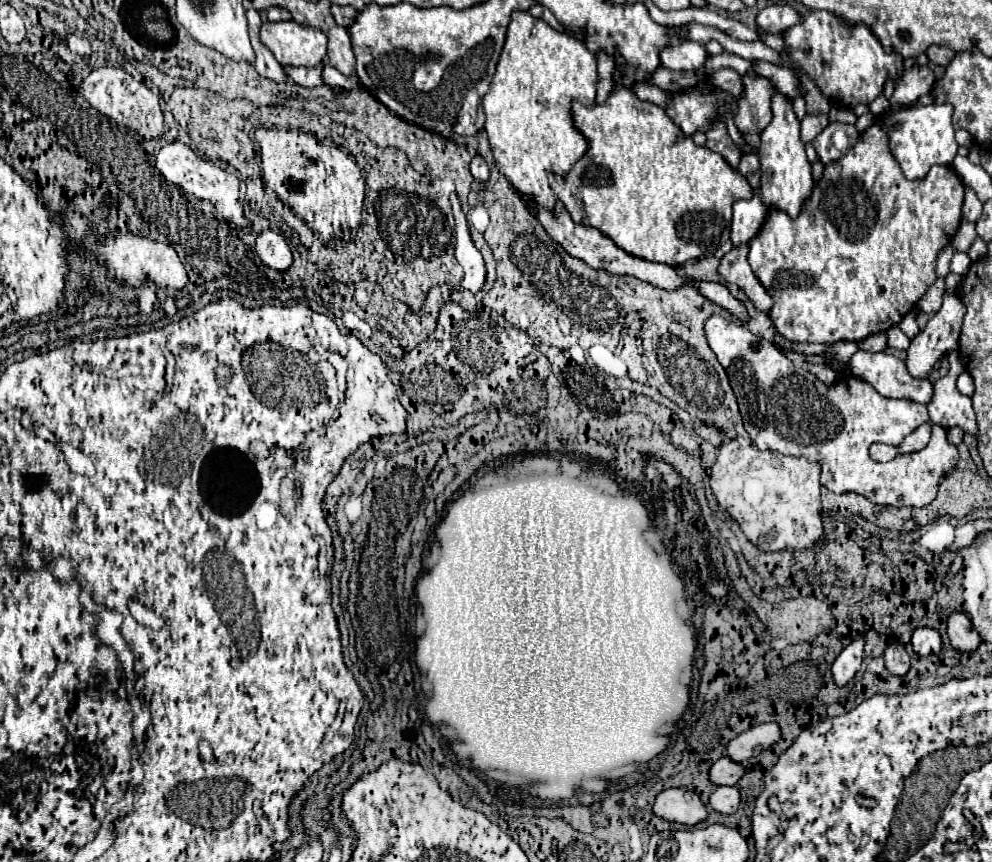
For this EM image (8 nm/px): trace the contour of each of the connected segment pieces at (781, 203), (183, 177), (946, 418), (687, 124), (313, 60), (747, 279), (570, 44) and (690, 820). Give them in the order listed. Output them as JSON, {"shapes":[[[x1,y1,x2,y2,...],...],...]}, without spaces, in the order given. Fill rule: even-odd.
{"shapes":[[[776,92,776,100,772,100,772,112,774,112,772,122,760,134,758,160,762,166,762,178,760,178,758,196,768,208,782,210,788,216,796,218,814,188,812,168,804,152,804,142,800,140,800,122,796,120,796,114,792,112,790,98]],[[172,142,168,146,164,146,158,156,156,156,156,168,160,170,160,174,166,178,166,182,174,182,178,188,182,188,186,194,192,194,196,198,206,198,212,200,218,206,218,214,226,220,232,220,238,228,248,228,250,222,244,218,244,208,238,200,238,178,226,170,222,170,220,166,216,166,210,160,200,158,192,148,188,148,182,142]],[[958,350,950,352,947,356,950,364,950,372,934,382,934,396,928,404,928,412,934,424,940,424,942,428,960,426,964,432,976,436,976,416,974,408,968,396,960,394,956,388,958,374,964,372,964,364,960,360]],[[698,86,672,92,674,100,666,114,680,126,682,134,692,136,696,130,706,132,708,118,716,118,716,94,702,94]],[[264,22,260,42,274,54,282,66,316,66,326,56,324,32,288,22]],[[748,244,732,248,722,260,720,260,720,274,728,280,738,284,746,296,754,302,758,310,770,312,774,306,774,298,766,292,766,288,760,284,760,280,754,276,748,260]],[[514,12,512,22,508,26,506,44,500,54,496,74,492,78,490,90,484,96,484,114,486,114,486,132,490,140,490,148,494,152,494,160,498,170,508,178,512,188,522,196,530,196,534,204,546,206,550,212,556,208,556,192,550,188,548,172,566,176,570,168,584,156,588,150,588,140,582,132,576,130,572,118,572,100,592,106,596,98,596,60,576,38,550,28,544,20,532,18,528,12]],[[670,788,658,794,654,802,654,814,670,822,694,826,706,820,708,810,696,792,686,788]]]}

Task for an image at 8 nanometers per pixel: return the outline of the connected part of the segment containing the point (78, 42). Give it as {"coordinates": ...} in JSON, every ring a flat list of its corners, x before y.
{"coordinates":[[68,34,68,38,66,38,66,44,68,44,68,48,70,48,70,52,74,52,74,54,78,54,78,56,90,56,90,52,92,52,92,48,90,48,90,42,86,40,86,38,80,38,80,36,76,36,76,34]]}

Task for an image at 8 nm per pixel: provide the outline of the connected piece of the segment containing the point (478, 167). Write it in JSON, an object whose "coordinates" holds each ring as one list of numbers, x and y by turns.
{"coordinates":[[476,154,476,156,472,158,472,162,470,162,470,172,472,172,472,176,474,176,476,180,480,180,480,182,486,182,486,180,490,178,488,164,486,164,486,160,484,160,480,154]]}

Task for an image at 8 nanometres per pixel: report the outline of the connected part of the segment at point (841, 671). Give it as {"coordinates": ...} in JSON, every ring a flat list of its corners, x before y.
{"coordinates":[[860,636,852,644,848,644,832,664,832,678,836,686,846,686,854,678,854,674,860,670,862,658,864,658,864,638]]}

